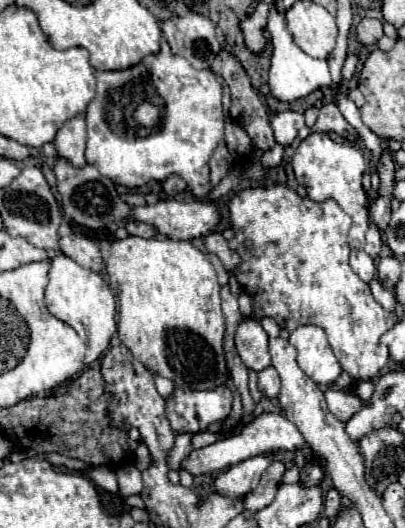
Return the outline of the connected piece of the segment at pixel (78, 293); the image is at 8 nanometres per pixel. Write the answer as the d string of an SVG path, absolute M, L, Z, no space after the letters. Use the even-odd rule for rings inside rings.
M52 251L50 259L52 259L52 269L50 269L50 283L46 287L46 307L54 317L62 321L80 319L80 323L86 327L88 353L86 353L84 365L88 367L104 355L104 351L110 345L112 335L118 331L116 297L112 289L108 287L108 283L100 277L100 273L80 267L76 261L72 261L60 251Z

